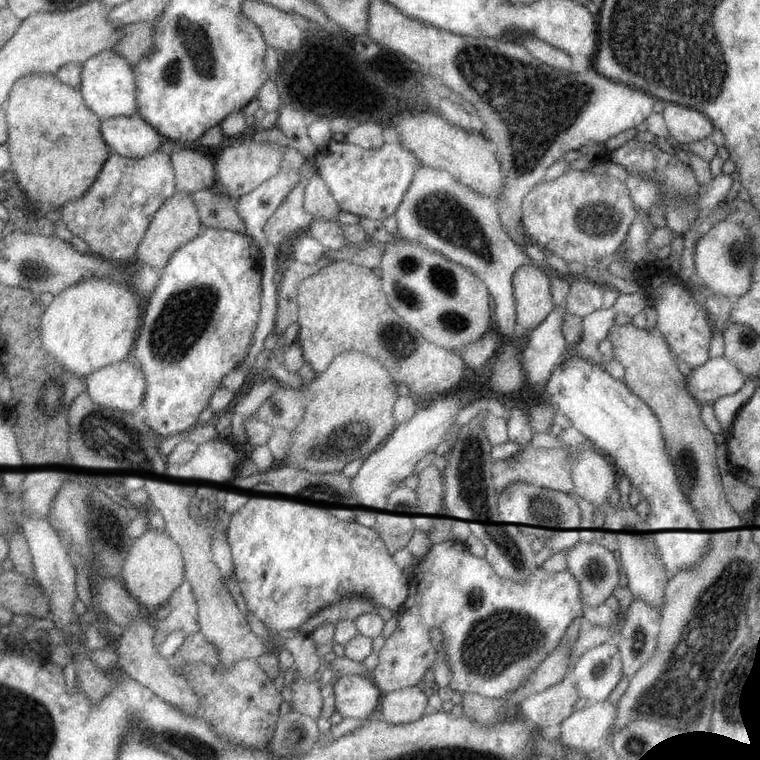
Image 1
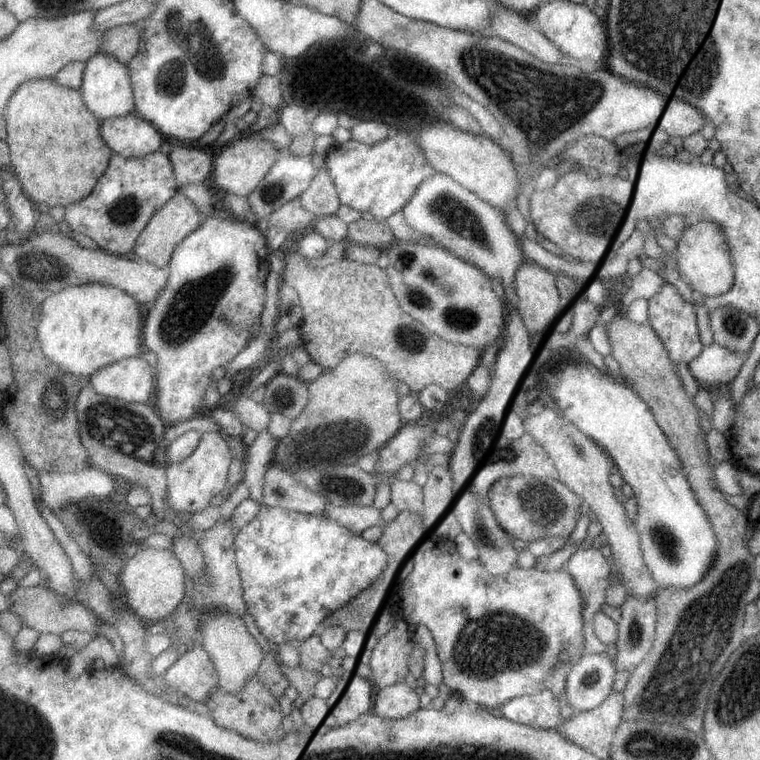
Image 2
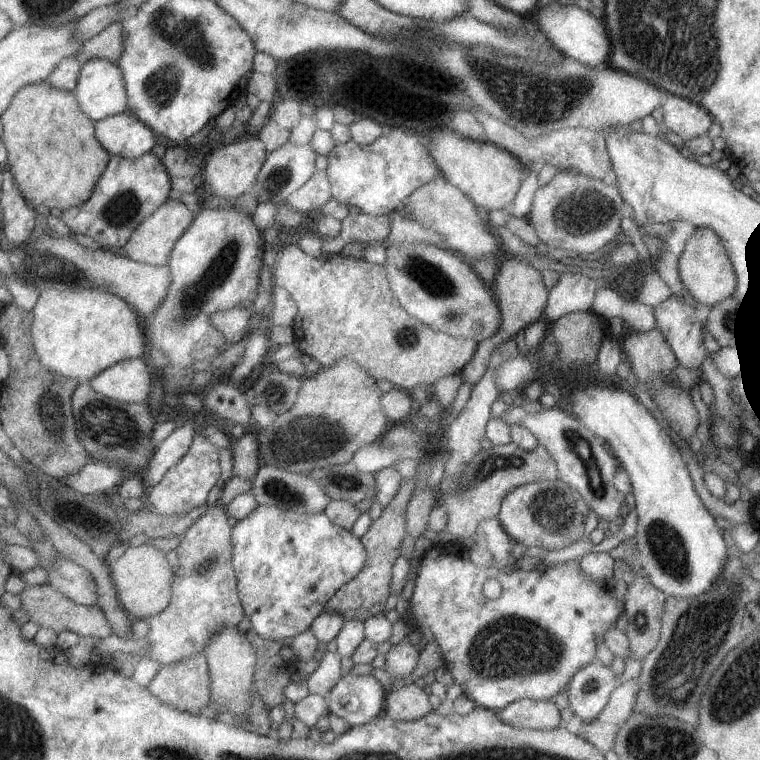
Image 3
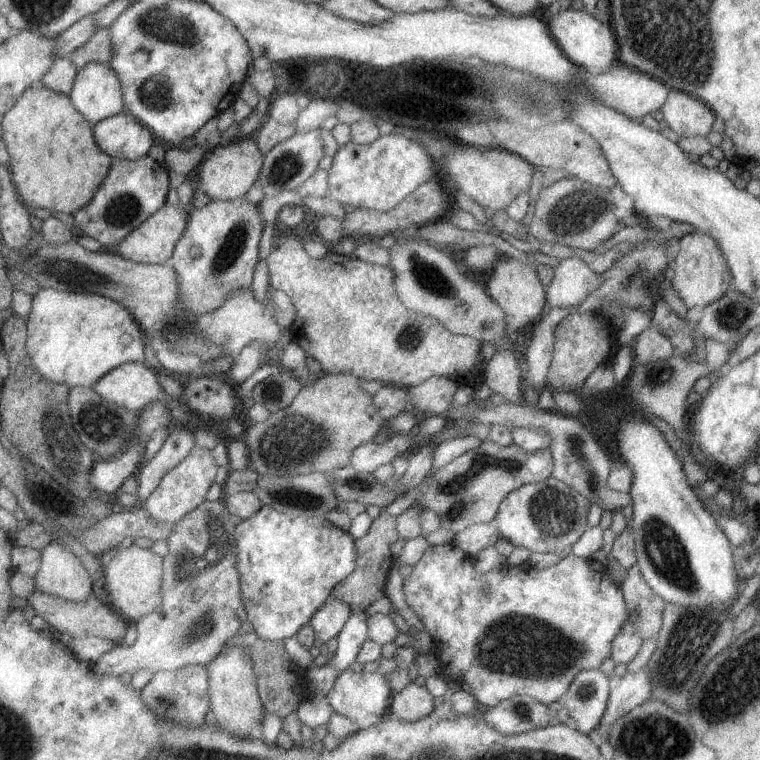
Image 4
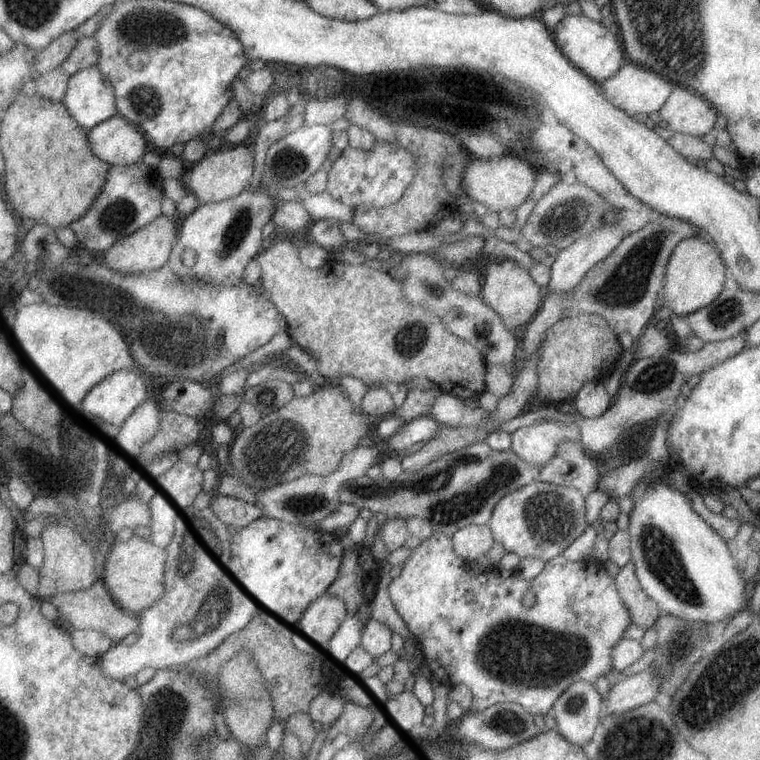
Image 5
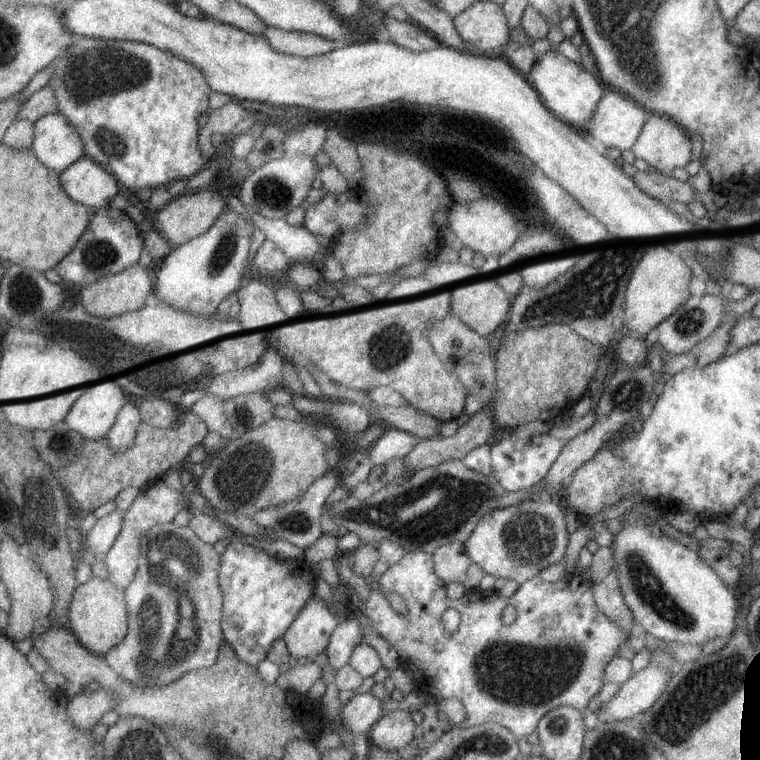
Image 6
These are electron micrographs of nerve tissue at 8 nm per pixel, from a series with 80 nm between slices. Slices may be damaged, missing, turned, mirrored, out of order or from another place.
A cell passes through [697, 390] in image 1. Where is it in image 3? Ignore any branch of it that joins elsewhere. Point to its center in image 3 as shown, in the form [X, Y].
[732, 362]

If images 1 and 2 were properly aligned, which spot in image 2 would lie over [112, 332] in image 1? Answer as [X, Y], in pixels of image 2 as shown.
[116, 325]

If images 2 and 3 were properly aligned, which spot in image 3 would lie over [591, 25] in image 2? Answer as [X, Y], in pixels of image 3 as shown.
[586, 23]

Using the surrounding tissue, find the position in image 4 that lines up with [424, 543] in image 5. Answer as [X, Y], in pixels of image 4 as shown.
[429, 538]

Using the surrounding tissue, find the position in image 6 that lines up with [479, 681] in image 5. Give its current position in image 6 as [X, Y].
[467, 700]

